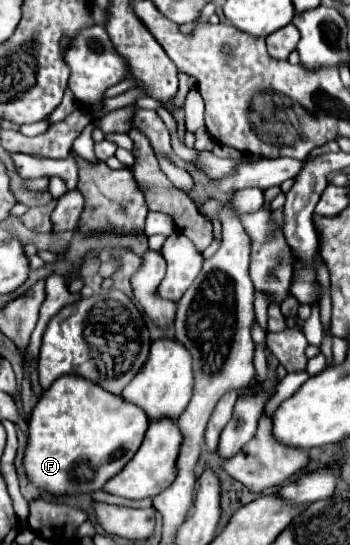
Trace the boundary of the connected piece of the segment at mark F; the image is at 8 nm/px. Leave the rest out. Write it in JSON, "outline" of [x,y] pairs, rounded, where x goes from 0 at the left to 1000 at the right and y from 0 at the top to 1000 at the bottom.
{"outline":[[[169,692],[123,717],[83,769],[71,872],[111,901],[157,912],[271,905],[386,835],[420,783],[426,769],[391,743],[231,692]]]}

